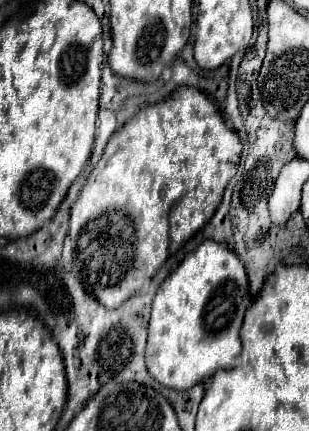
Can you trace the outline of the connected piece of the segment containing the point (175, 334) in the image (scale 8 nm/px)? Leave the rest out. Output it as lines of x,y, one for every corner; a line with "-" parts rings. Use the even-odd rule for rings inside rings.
203,241
195,251
187,253
181,265
161,283
151,309
149,339
147,339
147,367
153,379
173,389
189,389
195,383
207,381
217,369
231,369
239,363
241,343
239,327
245,309
251,305
251,293
243,263
225,245

